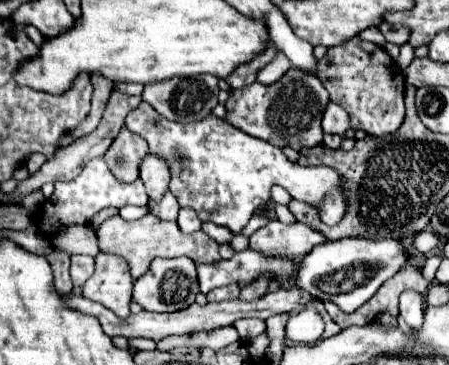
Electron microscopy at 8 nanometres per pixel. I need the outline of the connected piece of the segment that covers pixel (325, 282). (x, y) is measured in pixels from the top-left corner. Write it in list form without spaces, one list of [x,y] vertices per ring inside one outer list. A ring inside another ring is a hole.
[[[339,239],[339,241],[327,241],[315,247],[309,255],[303,257],[303,261],[297,267],[295,275],[295,287],[301,291],[307,291],[311,297],[321,301],[333,301],[343,313],[351,313],[359,309],[365,301],[373,297],[373,293],[389,279],[393,277],[399,267],[407,261],[405,247],[399,239],[385,239],[385,241],[371,241],[371,239]],[[353,267],[369,267],[371,275],[367,277],[365,285],[355,283],[357,277],[353,277]],[[337,271],[343,271],[343,279],[325,279],[329,275],[335,275]],[[345,273],[349,273],[349,283],[345,281]]]

